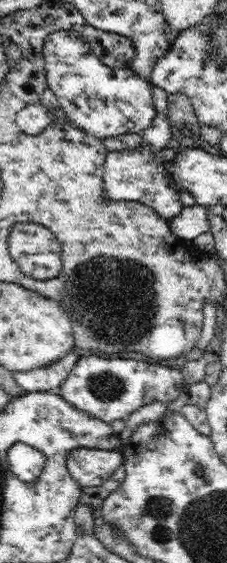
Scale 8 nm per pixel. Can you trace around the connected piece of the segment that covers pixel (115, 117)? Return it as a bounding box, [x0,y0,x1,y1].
[42,30,156,139]

